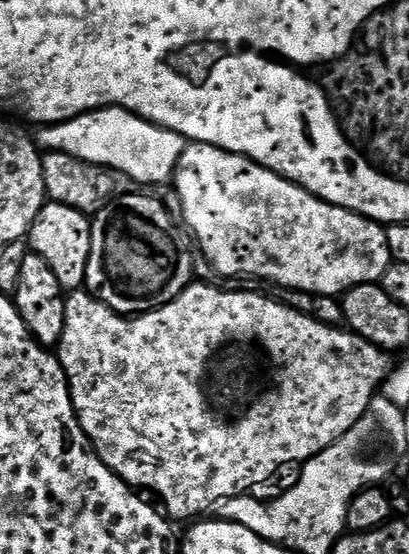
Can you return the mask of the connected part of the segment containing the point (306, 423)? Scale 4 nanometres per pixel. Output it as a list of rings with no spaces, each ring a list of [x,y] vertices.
[[[191,284],[183,294],[176,296],[176,300],[137,316],[118,314],[85,289],[75,290],[66,298],[64,332],[57,344],[56,353],[70,385],[74,413],[82,430],[89,436],[98,459],[128,485],[142,492],[151,490],[152,493],[159,494],[166,501],[164,510],[171,519],[190,518],[189,520],[205,515],[202,514],[205,510],[213,511],[226,498],[253,491],[253,486],[268,481],[281,466],[306,462],[312,456],[324,452],[324,448],[341,440],[365,416],[370,402],[379,393],[392,369],[391,355],[387,351],[373,346],[349,329],[326,326],[313,314],[302,314],[288,308],[262,292],[224,292],[209,284]]]

